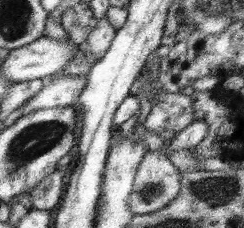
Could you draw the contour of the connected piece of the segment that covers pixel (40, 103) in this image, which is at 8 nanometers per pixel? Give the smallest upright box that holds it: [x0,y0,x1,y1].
[22,74,86,115]

